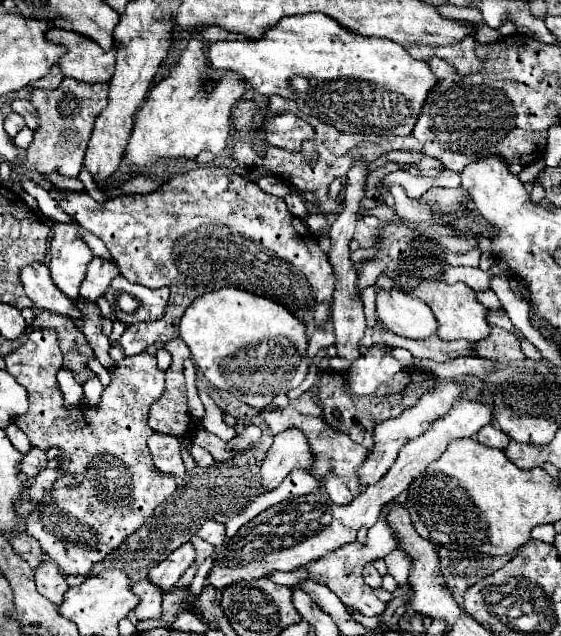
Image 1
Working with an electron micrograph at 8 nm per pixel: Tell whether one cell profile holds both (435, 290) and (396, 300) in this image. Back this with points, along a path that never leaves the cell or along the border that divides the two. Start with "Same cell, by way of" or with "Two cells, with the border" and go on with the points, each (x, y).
Two cells, with the border (411, 292), (412, 295), (425, 301), (432, 310), (432, 313), (434, 313), (438, 324), (436, 334)

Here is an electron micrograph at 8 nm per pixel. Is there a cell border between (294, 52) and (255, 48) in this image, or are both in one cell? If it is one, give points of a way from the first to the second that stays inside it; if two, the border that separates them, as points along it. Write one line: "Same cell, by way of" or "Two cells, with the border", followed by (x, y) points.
Same cell, by way of (275, 55)

